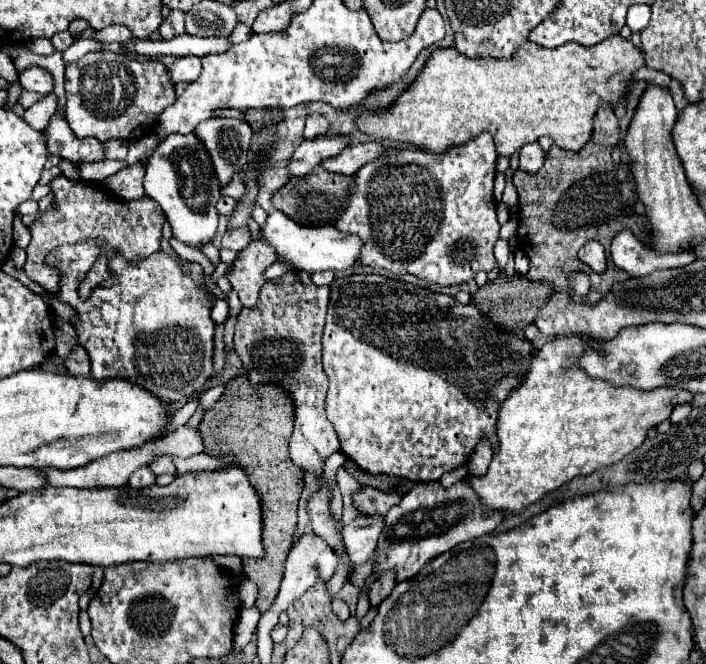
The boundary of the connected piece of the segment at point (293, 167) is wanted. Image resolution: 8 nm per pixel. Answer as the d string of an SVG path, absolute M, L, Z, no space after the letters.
M317 136L317 138L305 138L301 146L291 156L289 174L291 176L305 176L309 174L317 164L321 164L327 158L337 156L343 148L349 146L349 136Z

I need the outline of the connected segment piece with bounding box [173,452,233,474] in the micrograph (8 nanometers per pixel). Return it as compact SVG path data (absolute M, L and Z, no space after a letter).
M204 452L197 454L197 456L191 456L187 460L173 458L173 462L177 466L177 474L185 474L187 470L216 470L223 464L231 463L232 460L232 457L211 456Z

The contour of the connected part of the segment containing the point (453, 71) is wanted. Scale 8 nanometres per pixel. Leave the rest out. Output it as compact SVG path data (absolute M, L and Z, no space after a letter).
M619 36L607 38L607 40L603 40L603 42L595 44L595 46L589 46L589 48L579 46L579 44L575 44L575 42L567 42L567 44L559 46L559 48L543 48L543 46L535 44L535 42L529 42L529 44L525 44L523 48L519 48L519 56L515 56L515 60L467 58L467 56L463 56L461 52L457 52L455 48L439 48L439 50L435 50L435 52L431 54L431 58L429 58L427 66L421 70L419 78L397 98L397 102L395 102L389 110L381 112L381 114L363 114L363 116L357 118L357 126L359 126L361 132L365 132L365 134L369 134L369 136L373 136L373 138L387 138L387 140L393 140L393 142L413 142L413 144L419 144L419 146L431 150L431 152L445 152L445 150L449 150L449 148L453 148L453 146L465 144L465 142L477 138L481 132L489 132L489 134L493 136L493 140L495 140L497 154L507 156L507 158L511 158L521 146L525 146L525 144L529 144L529 142L535 142L535 140L539 140L541 136L551 136L553 142L555 142L559 148L563 148L563 150L573 150L573 152L575 152L575 150L581 150L581 148L589 142L589 138L591 138L591 134L593 134L593 116L595 116L595 112L597 112L603 104L615 106L621 98L625 98L625 96L627 96L627 88L631 88L631 84L633 84L633 72L635 72L637 68L641 68L641 66L645 66L643 50L641 50L639 46L635 46L635 44L631 44L629 40L619 38Z

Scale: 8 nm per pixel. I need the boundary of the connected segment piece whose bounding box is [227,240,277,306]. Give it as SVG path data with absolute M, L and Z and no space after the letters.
M261 240L251 242L245 250L241 250L227 272L227 280L231 288L237 290L243 306L255 306L259 292L263 288L265 270L277 260L275 250Z

